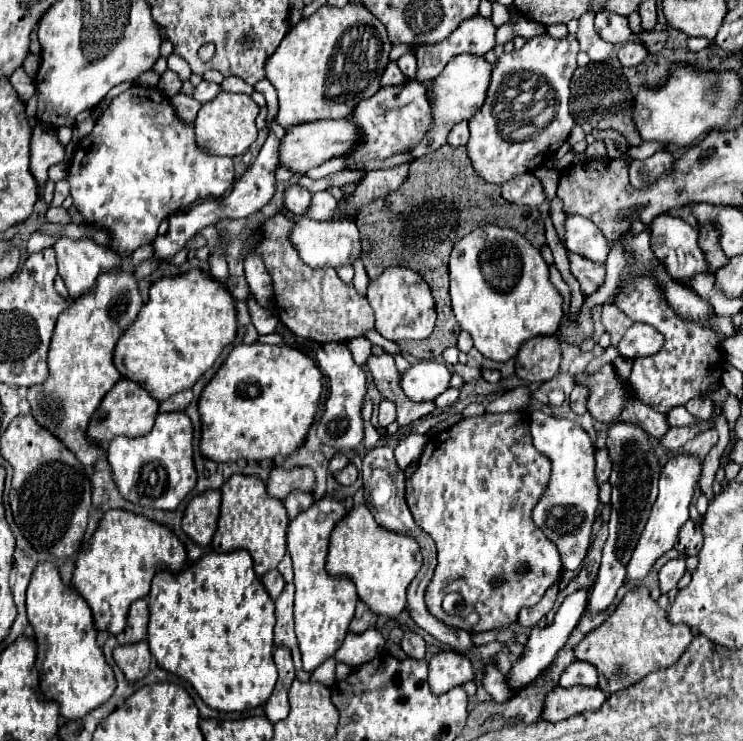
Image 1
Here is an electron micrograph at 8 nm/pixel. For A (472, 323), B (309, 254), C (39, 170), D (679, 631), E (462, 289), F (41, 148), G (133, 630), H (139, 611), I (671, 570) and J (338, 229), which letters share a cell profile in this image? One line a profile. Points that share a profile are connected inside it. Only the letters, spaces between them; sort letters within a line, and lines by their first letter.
A E
B J
C F
D
G H
I

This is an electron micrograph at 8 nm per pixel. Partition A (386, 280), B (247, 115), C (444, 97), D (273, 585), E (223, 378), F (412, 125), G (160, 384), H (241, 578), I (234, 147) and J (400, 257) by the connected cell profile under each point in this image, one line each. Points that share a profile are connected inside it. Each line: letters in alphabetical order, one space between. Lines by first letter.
A
B I
C
D
E
F
G
H
J

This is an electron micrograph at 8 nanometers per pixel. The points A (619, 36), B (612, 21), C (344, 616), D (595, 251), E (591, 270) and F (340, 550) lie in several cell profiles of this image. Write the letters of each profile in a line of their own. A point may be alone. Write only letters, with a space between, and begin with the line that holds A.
A B
C
D
E
F

